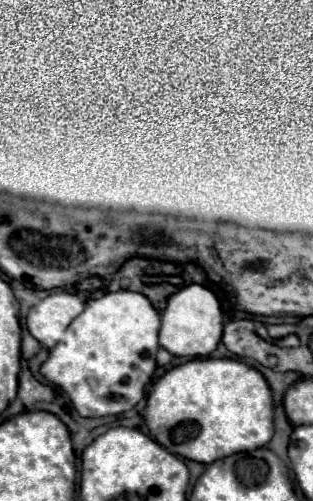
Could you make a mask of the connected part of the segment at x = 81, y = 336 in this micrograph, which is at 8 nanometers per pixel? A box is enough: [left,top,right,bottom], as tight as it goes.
[41,290,161,418]

